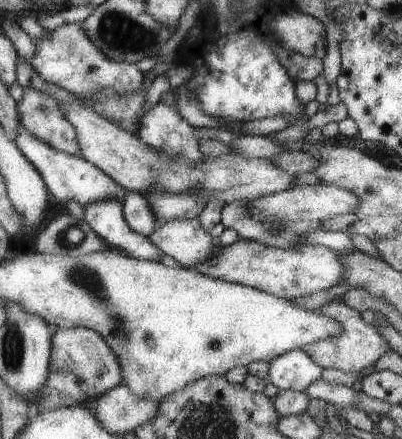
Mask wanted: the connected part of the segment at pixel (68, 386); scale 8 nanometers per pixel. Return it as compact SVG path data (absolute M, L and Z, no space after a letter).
M53 327L50 337L48 377L40 389L38 403L34 406L38 412L43 412L54 411L62 406L87 405L90 399L102 395L104 391L112 389L121 382L118 359L96 331L81 327L68 329Z

